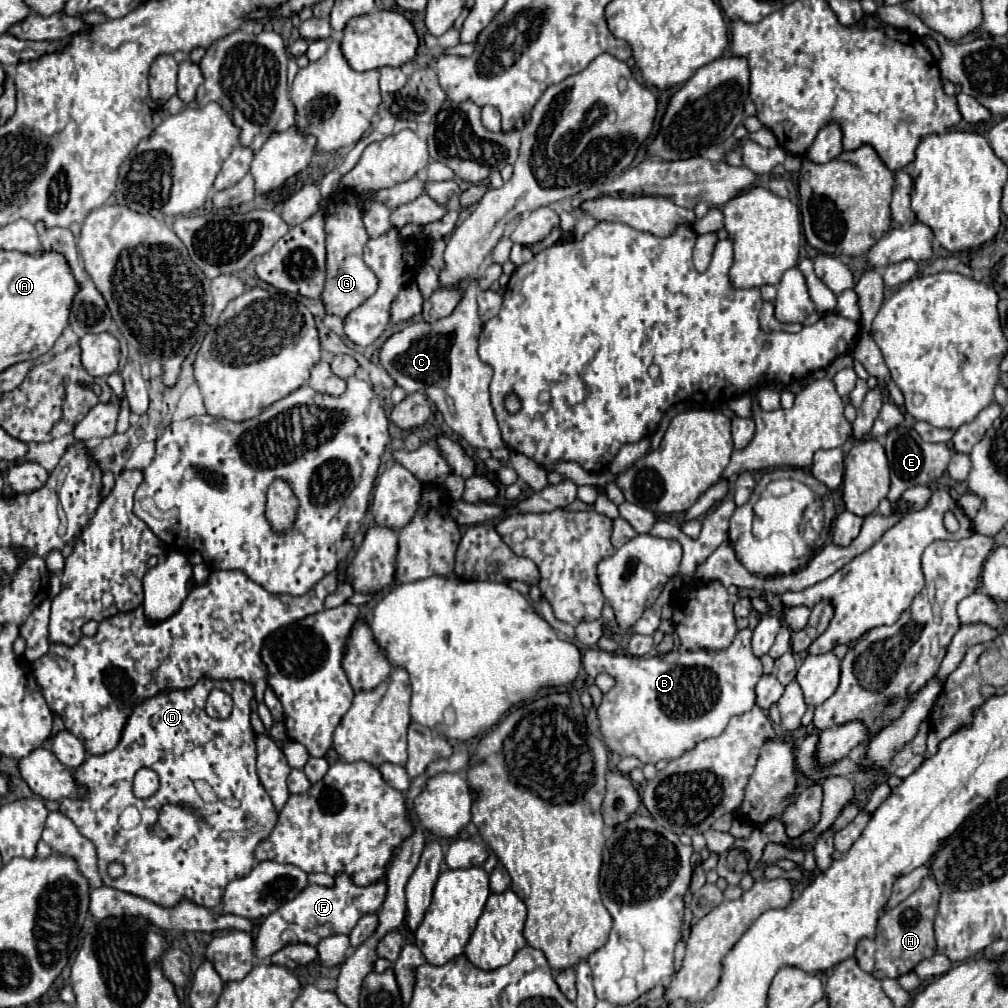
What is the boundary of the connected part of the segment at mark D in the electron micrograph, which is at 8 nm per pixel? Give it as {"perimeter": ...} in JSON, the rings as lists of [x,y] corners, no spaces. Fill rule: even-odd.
{"perimeter":[[[201,679],[191,689],[159,693],[147,699],[143,705],[135,707],[123,729],[123,737],[113,751],[95,757],[91,755],[77,769],[75,781],[81,783],[87,793],[77,799],[63,799],[59,811],[73,819],[81,835],[91,839],[97,847],[103,885],[139,895],[157,903],[159,907],[175,907],[185,899],[205,909],[215,909],[221,903],[225,885],[251,873],[255,865],[255,847],[271,835],[279,819],[279,811],[273,807],[271,797],[263,789],[255,771],[257,745],[253,727],[249,723],[251,697],[251,685],[247,685],[245,681],[225,679]],[[215,687],[231,693],[233,697],[233,713],[227,719],[211,719],[205,713],[207,695]],[[141,767],[151,767],[161,779],[157,793],[147,799],[137,799],[131,791],[133,775]],[[197,779],[205,779],[215,789],[219,799],[239,799],[239,806],[205,803],[195,791],[193,783]],[[163,803],[183,803],[185,807],[195,809],[195,813],[199,813],[219,833],[227,831],[229,837],[217,837],[213,839],[213,845],[191,847],[187,859],[175,859],[175,855],[171,857],[165,853],[147,853],[147,843],[141,843],[141,839],[147,839],[151,831],[151,821]],[[129,805],[135,805],[141,811],[143,821],[131,831],[121,831],[117,819],[121,811]],[[249,817],[251,829],[247,829]],[[111,861],[119,861],[125,865],[123,877],[111,879],[107,875],[107,865]]]}

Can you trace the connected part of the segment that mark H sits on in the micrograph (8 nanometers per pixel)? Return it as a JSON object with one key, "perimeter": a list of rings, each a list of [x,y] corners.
{"perimeter":[[[925,877],[923,885],[909,895],[905,901],[901,901],[897,907],[887,909],[879,919],[879,941],[877,939],[863,939],[857,945],[855,959],[859,967],[867,973],[871,973],[877,979],[899,979],[901,975],[913,971],[923,959],[929,959],[935,955],[937,943],[933,933],[933,921],[937,917],[941,891],[933,877]]]}

